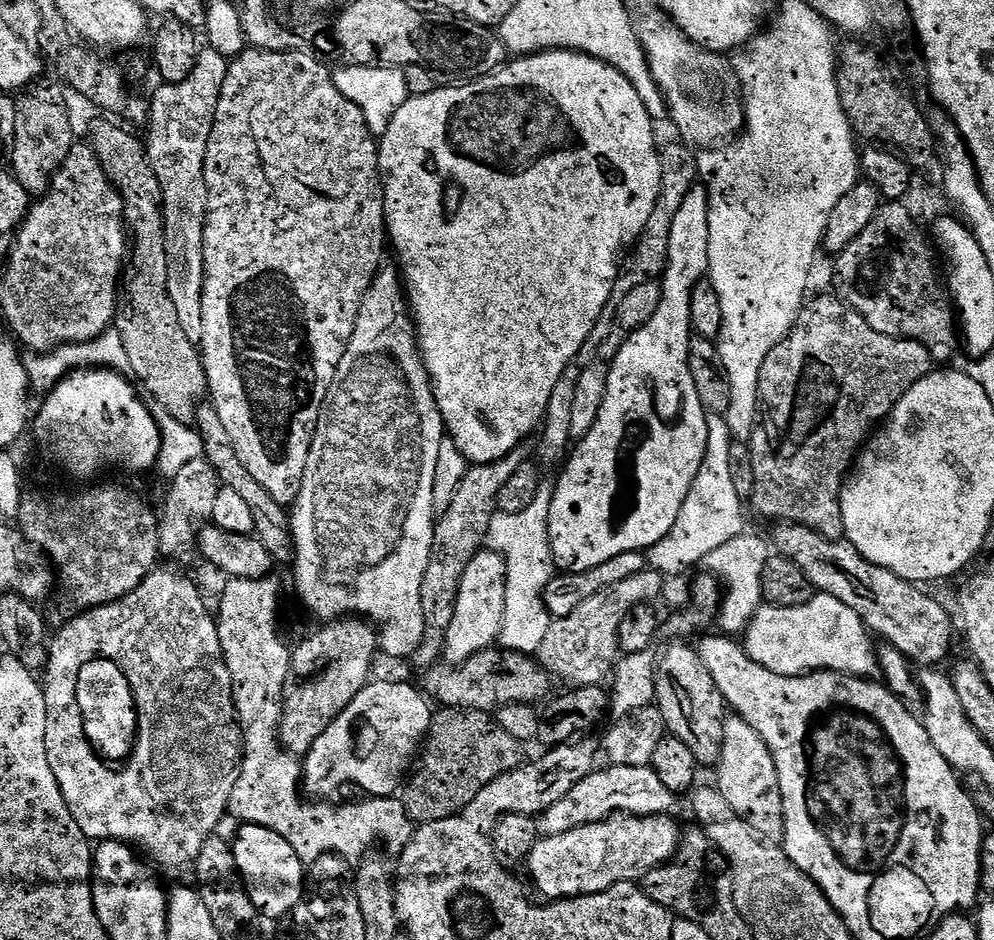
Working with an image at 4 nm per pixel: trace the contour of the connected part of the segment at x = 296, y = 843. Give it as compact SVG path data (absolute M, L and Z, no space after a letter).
M292 796L292 836L286 842L294 846L298 858L310 866L323 856L338 855L349 862L364 860L381 840L393 854L403 852L412 841L414 823L404 808L403 799L376 796L372 800L360 800L357 804L328 804L332 802L308 802L302 796Z

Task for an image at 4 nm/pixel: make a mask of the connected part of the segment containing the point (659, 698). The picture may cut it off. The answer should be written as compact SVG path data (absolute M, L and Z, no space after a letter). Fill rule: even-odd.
M672 642L665 650L664 657L661 660L659 657L658 667L654 672L656 678L654 704L662 714L665 729L686 744L698 764L715 766L720 763L722 754L726 705L710 670L706 670L706 662L702 662L699 651L688 644L691 643Z

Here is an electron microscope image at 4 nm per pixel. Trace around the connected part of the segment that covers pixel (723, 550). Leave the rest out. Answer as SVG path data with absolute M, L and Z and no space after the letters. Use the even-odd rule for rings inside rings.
M743 532L725 545L718 546L704 561L704 566L707 567L705 569L725 584L725 594L721 599L721 611L718 616L718 624L721 624L725 633L741 633L748 627L753 614L763 605L761 578L769 557L770 546L765 539L763 541L750 532Z

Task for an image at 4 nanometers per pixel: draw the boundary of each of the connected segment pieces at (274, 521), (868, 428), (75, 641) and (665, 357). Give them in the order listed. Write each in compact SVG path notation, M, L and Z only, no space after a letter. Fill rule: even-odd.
M211 402L201 405L200 411L197 412L197 423L198 431L204 440L203 459L208 460L210 466L214 466L223 487L236 491L248 503L250 515L254 517L255 538L260 540L273 561L291 561L294 549L292 547L292 517L289 509L285 505L274 502L273 496L251 476L250 470L242 466L242 458L238 458L238 450L234 450L234 442L230 442L230 434L226 434L226 426L222 426L222 418L218 418L218 410Z
M831 294L832 296L820 296L817 300L809 299L804 307L800 310L800 315L797 316L795 324L788 332L782 342L778 342L778 346L774 346L774 350L770 350L770 354L766 354L766 362L762 362L762 370L760 371L760 402L758 405L758 423L756 429L752 431L752 438L750 447L752 447L752 508L760 516L765 516L766 519L772 520L771 522L787 522L789 524L801 524L810 530L814 530L818 534L822 534L827 540L842 540L845 539L844 523L842 522L842 502L840 495L844 489L844 481L853 467L854 461L858 453L863 449L866 441L883 425L884 421L892 415L892 412L898 406L898 402L909 390L914 387L922 378L926 378L934 370L934 361L931 352L928 351L926 346L922 346L913 340L900 340L897 336L887 336L886 334L878 334L878 330L874 330L874 326L870 326L870 322L866 322L866 318L862 318L862 314L854 311L850 305L844 303L839 295Z
M157 566L135 590L123 596L121 600L115 600L112 604L103 604L101 608L90 608L73 616L76 617L56 637L55 635L51 637L48 667L42 674L42 687L46 698L46 758L50 758L50 770L54 770L54 778L58 778L62 798L66 798L66 806L70 806L70 814L74 814L74 822L78 822L78 828L90 842L118 840L136 847L139 851L144 850L152 859L164 866L178 868L186 864L191 865L195 863L202 846L217 833L219 829L217 827L229 815L230 794L233 793L234 784L238 781L244 756L243 734L240 733L235 702L232 700L230 670L227 669L222 646L219 645L213 609L211 607L208 609L208 604L194 581L187 580L182 573L175 572L172 568ZM98 659L114 660L126 665L128 681L136 699L136 713L140 715L140 725L136 731L136 745L132 748L132 755L126 761L128 776L124 772L115 772L112 769L115 767L105 762L100 753L93 748L92 743L88 741L86 726L82 722L82 710L78 710L78 674L82 674L82 666L86 666L86 662Z
M693 186L688 189L686 198L682 198L682 206L678 206L678 214L674 214L674 226L670 226L670 246L668 247L668 264L664 267L664 274L660 289L662 302L658 302L658 310L654 310L654 318L646 322L635 332L618 350L618 354L608 364L608 381L606 382L606 398L602 398L602 410L598 410L598 418L594 426L590 426L590 434L575 445L574 451L567 457L563 465L560 480L555 481L553 501L550 503L549 514L549 544L552 547L555 567L561 573L585 572L594 566L602 566L617 554L627 552L644 552L653 548L666 534L670 534L670 526L678 522L678 513L682 511L682 502L686 502L686 494L690 494L690 486L694 486L694 478L698 478L698 470L702 470L702 458L706 458L706 434L708 433L709 413L705 411L688 365L688 353L694 337L692 319L690 318L690 294L698 281L708 276L708 247L710 246L710 206L708 205L708 190L704 186Z

